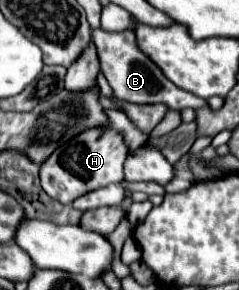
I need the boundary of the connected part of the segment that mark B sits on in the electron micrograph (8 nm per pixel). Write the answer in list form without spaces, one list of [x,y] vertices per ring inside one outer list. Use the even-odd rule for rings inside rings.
[[[96,28],[92,32],[92,40],[98,48],[102,74],[108,80],[108,84],[118,100],[130,102],[130,104],[166,104],[168,108],[174,108],[174,110],[182,110],[182,108],[196,110],[200,106],[206,106],[204,98],[196,98],[196,94],[188,94],[186,90],[172,86],[172,82],[168,82],[168,78],[164,78],[164,74],[160,74],[158,66],[148,62],[148,58],[144,58],[144,54],[140,54],[140,50],[136,50],[136,38],[134,38],[132,30],[106,32],[106,30]]]

